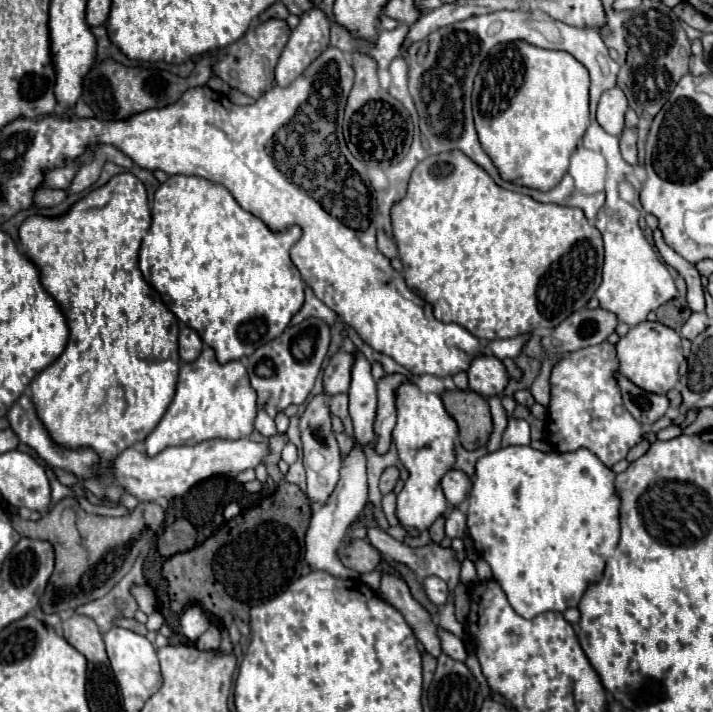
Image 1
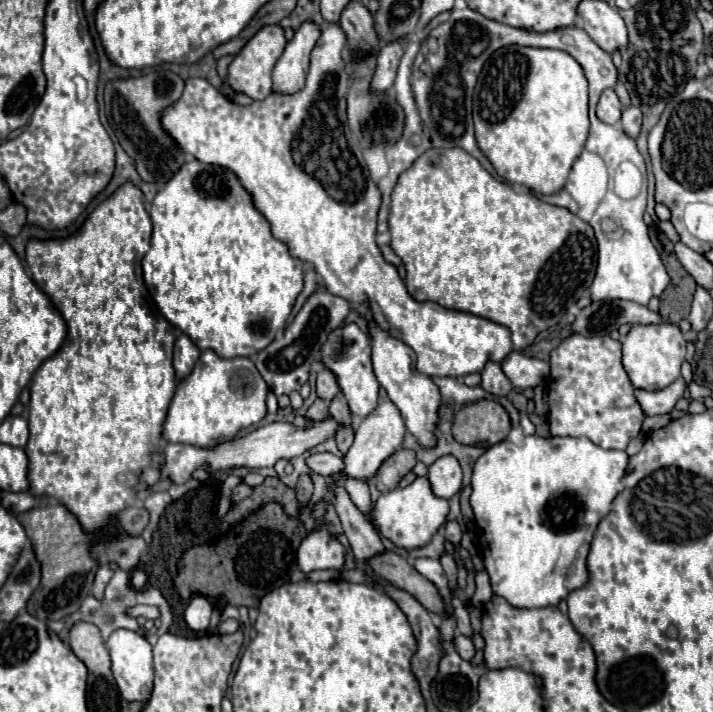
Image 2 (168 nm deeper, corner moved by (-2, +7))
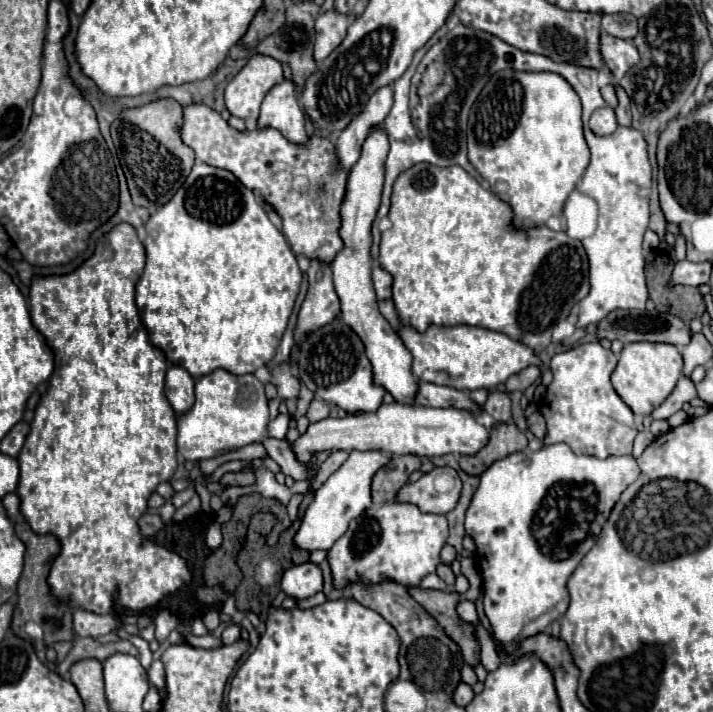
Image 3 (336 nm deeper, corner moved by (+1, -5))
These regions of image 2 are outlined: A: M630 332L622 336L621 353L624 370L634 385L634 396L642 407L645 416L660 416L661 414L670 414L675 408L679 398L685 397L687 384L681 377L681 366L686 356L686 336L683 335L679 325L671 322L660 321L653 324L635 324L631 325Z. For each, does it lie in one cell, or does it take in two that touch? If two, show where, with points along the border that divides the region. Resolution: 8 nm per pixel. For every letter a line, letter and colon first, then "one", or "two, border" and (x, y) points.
A: two, border (680, 377), (677, 377), (660, 389), (635, 389)

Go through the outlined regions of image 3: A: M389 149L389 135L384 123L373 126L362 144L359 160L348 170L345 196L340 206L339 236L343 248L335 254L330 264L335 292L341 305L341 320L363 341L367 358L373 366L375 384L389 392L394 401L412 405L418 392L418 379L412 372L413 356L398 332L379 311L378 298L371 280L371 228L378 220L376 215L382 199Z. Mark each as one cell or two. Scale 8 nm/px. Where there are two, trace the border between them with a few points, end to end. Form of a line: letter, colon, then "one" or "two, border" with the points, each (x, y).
A: one

